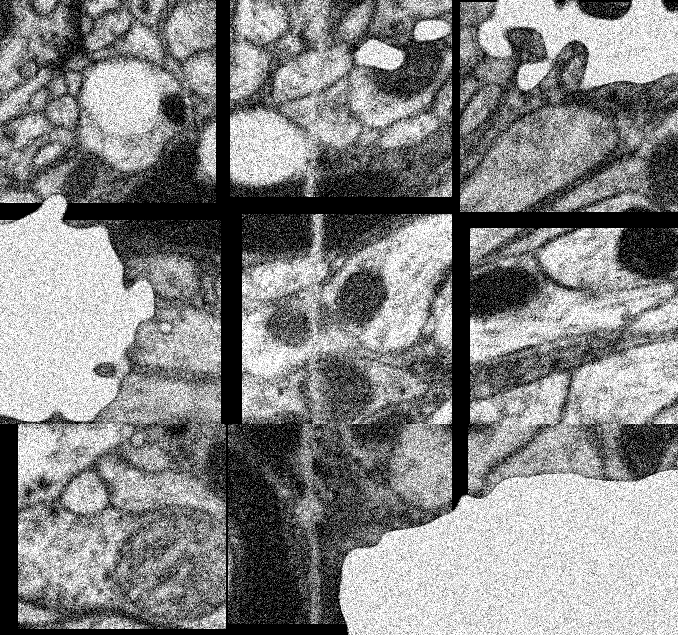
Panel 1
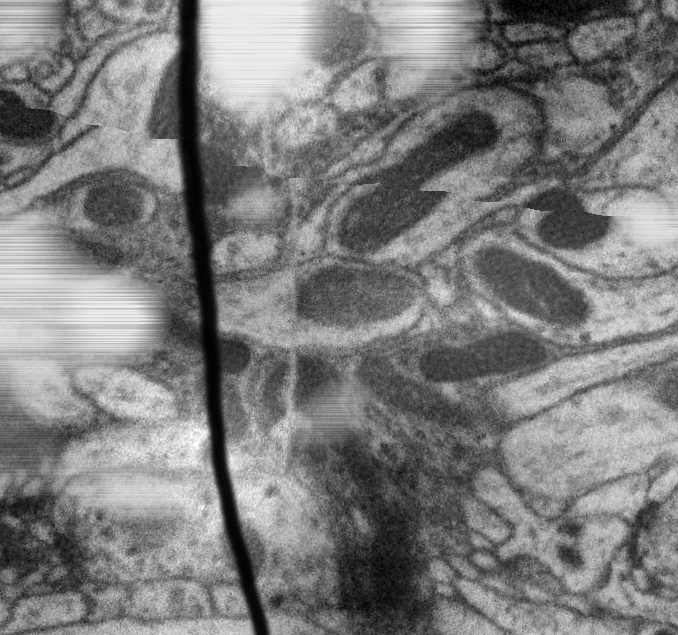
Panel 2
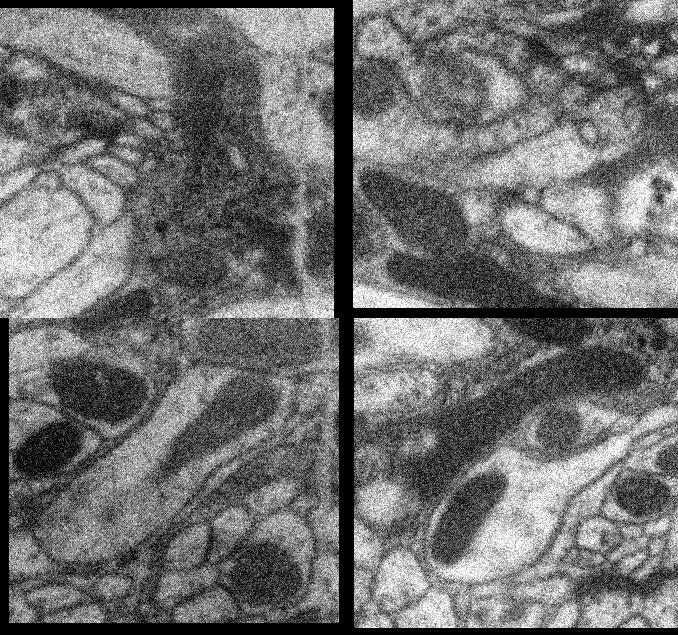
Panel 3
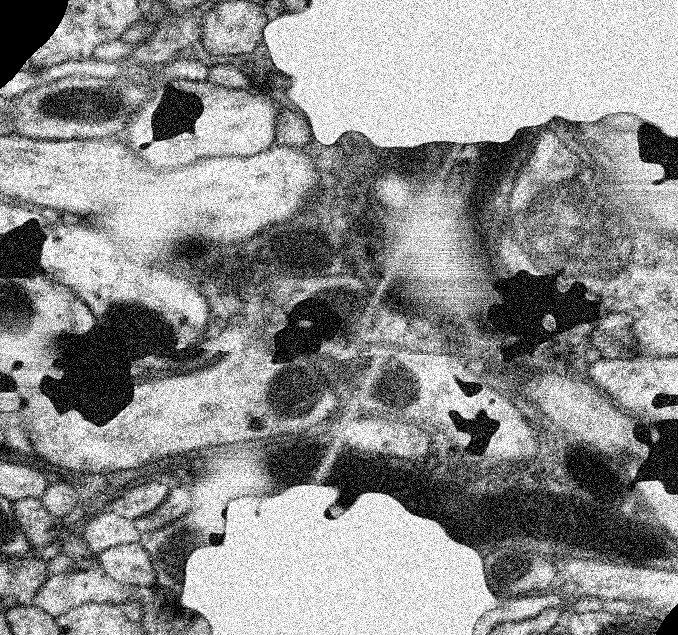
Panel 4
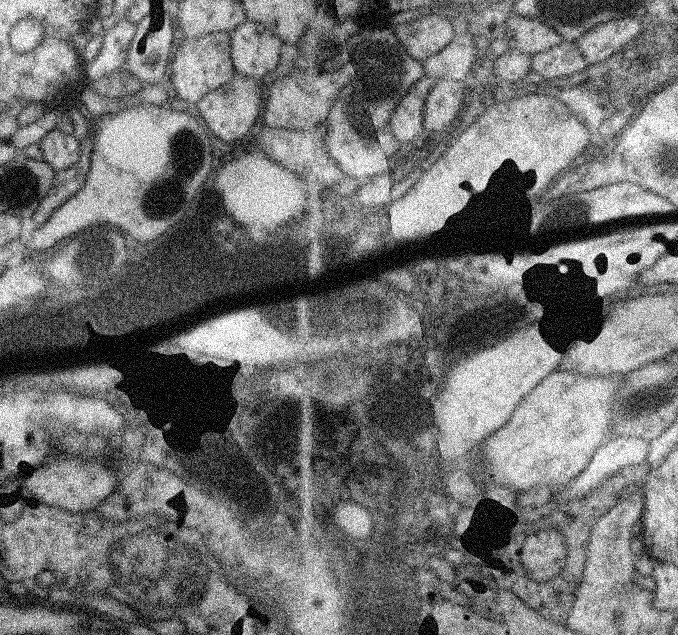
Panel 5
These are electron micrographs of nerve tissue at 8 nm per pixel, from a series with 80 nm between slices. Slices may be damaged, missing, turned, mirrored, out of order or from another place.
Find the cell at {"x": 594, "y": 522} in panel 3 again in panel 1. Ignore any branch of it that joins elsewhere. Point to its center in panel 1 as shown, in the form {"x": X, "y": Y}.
{"x": 62, "y": 111}

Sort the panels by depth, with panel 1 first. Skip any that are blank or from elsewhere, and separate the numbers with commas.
1, 4, 5, 3, 2

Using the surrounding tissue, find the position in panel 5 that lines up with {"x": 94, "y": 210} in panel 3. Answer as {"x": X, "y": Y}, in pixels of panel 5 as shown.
{"x": 498, "y": 449}

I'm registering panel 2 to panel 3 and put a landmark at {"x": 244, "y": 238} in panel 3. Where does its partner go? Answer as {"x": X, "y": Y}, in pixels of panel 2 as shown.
{"x": 336, "y": 406}

